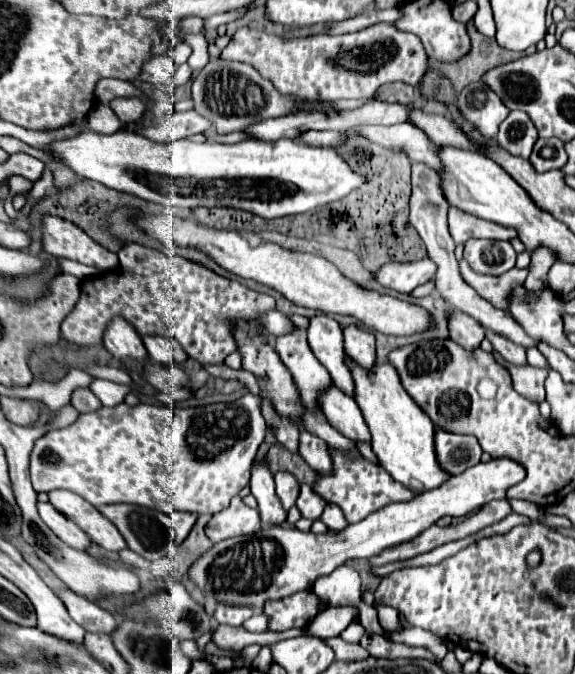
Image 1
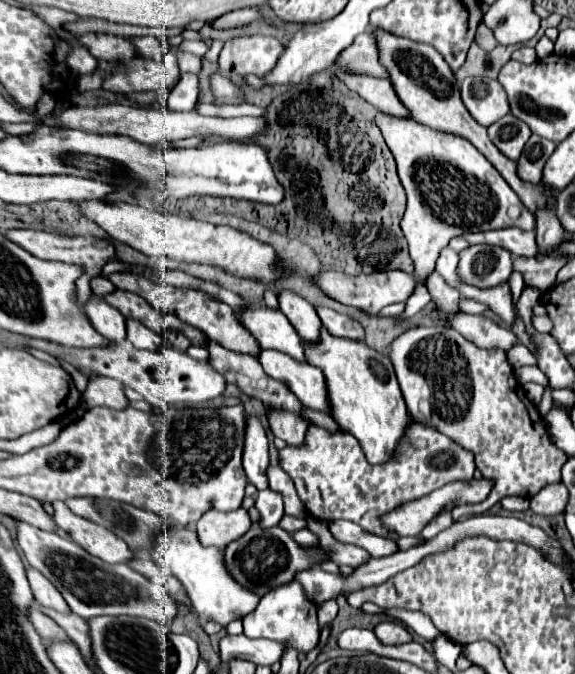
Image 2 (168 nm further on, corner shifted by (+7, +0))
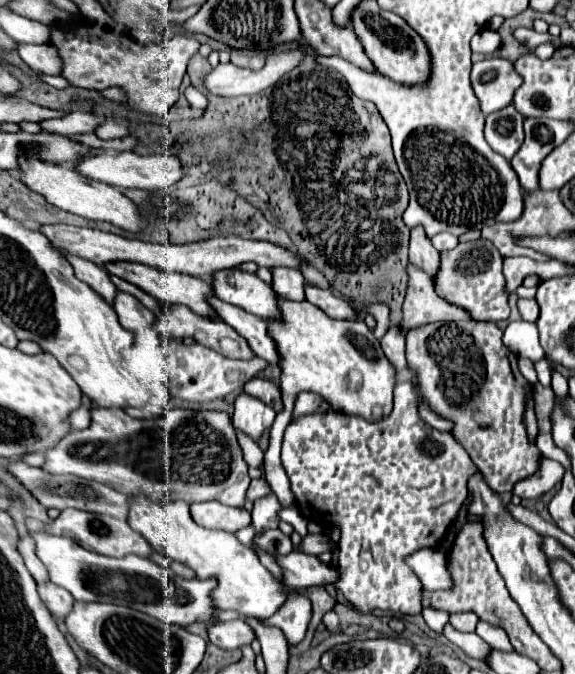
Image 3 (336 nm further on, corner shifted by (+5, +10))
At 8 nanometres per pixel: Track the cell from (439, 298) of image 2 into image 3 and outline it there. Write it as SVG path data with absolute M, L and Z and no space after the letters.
M423 228L411 230L411 244L409 244L409 262L421 268L431 278L437 276L441 266L441 254L433 248L431 240L425 236Z

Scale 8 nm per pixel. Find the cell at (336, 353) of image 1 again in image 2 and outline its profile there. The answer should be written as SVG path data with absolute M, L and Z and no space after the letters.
M281 290L277 292L277 298L279 298L279 310L289 318L301 340L317 342L321 320L317 318L315 308L293 290Z

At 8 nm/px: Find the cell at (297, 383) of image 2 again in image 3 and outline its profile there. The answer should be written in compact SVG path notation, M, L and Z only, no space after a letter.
M217 296L211 298L211 306L219 312L225 324L235 328L235 332L239 332L239 336L249 342L251 350L259 358L267 360L269 364L279 364L279 350L275 340L269 336L265 320L259 320L259 316L243 312L241 308L235 308L231 304L223 304L223 300L219 300Z

